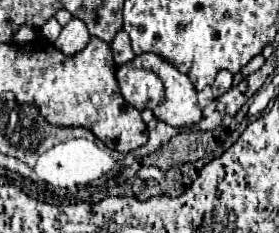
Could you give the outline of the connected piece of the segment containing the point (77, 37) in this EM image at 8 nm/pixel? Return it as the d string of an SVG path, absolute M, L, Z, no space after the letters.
M72 19L72 21L62 29L60 37L54 41L54 47L56 47L58 51L62 51L64 55L72 57L72 55L80 53L80 51L86 47L88 37L90 37L90 35L88 35L86 25L84 25L80 19Z

